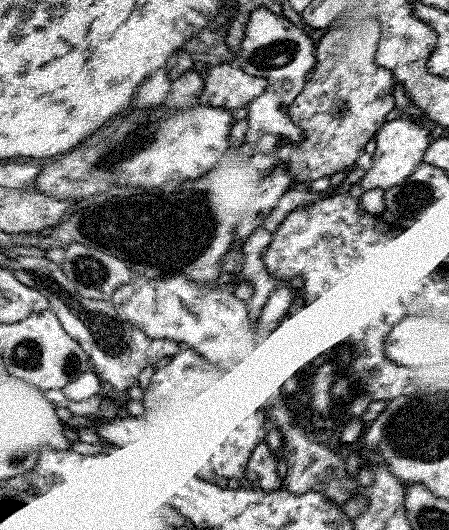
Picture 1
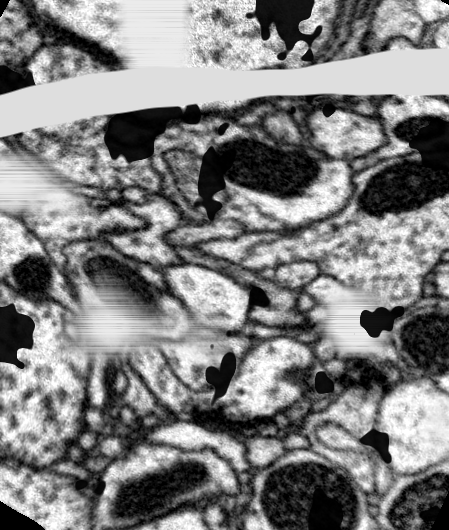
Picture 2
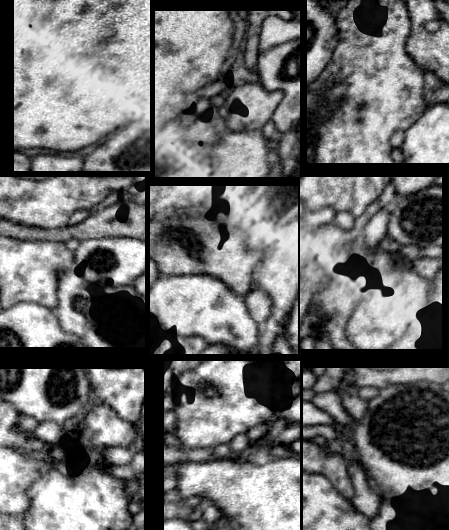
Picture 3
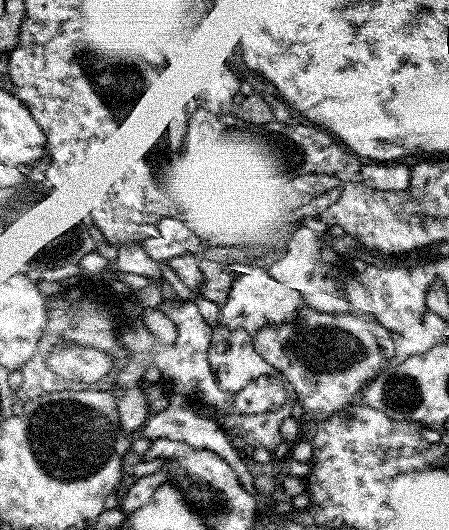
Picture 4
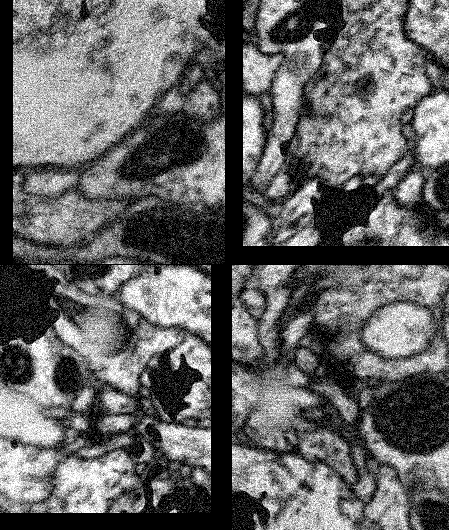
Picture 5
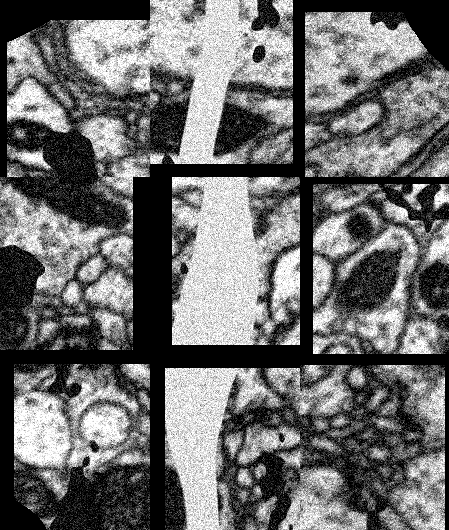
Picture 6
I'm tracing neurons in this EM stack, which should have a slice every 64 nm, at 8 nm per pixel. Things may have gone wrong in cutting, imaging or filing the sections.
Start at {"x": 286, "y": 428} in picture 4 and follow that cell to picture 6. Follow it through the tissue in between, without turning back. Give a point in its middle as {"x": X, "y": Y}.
{"x": 358, "y": 378}

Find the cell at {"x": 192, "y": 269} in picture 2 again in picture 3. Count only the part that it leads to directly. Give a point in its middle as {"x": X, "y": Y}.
{"x": 205, "y": 307}

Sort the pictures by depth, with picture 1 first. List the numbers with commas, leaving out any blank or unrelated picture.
1, 5, 3, 6, 4, 2

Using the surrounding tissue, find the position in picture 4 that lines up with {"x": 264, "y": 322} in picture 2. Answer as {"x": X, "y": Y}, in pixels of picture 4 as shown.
{"x": 209, "y": 296}

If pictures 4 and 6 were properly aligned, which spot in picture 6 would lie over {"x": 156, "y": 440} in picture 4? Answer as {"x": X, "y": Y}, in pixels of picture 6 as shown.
{"x": 249, "y": 469}

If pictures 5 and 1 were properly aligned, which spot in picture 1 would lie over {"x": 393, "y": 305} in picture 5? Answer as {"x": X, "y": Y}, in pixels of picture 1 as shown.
{"x": 414, "y": 319}

